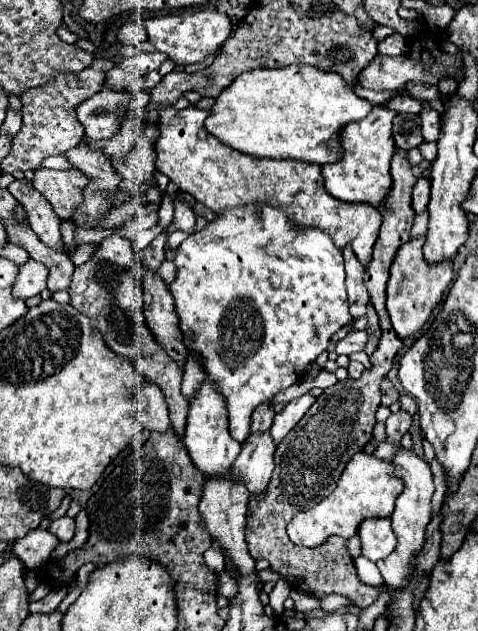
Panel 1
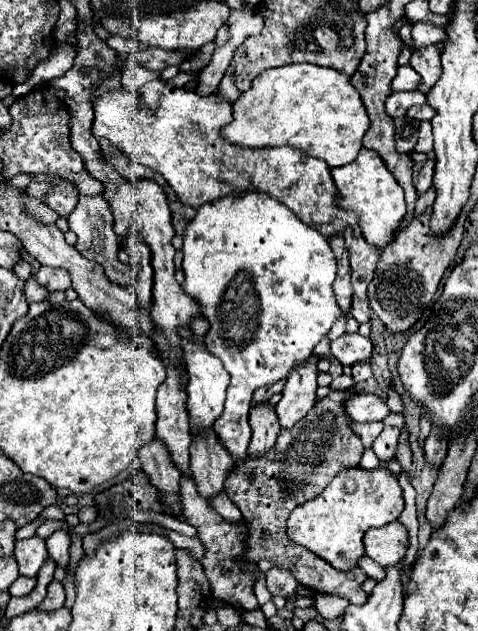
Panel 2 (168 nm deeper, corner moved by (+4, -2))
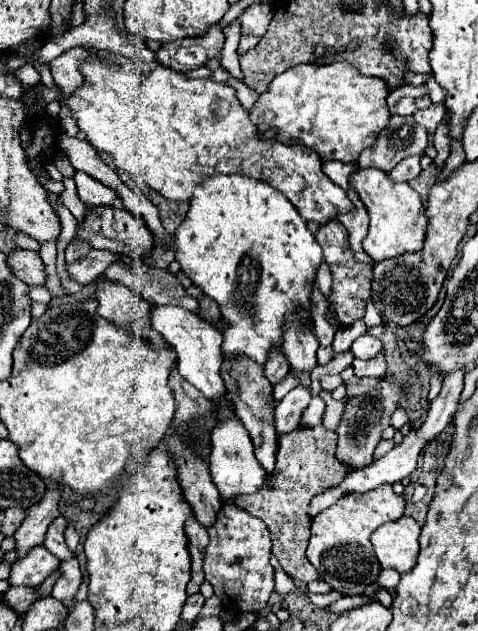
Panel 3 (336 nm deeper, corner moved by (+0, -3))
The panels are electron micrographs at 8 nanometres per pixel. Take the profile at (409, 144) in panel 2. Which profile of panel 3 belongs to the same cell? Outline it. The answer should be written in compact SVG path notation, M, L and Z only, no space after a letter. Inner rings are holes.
M391 115L389 127L385 127L379 133L377 141L359 155L357 163L361 169L375 167L381 171L389 171L405 157L423 153L427 145L429 135L425 127L421 127L413 117Z

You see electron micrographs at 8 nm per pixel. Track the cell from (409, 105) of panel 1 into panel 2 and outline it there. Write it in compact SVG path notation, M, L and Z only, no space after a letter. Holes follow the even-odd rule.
M423 104L423 106L413 106L407 110L407 116L409 118L415 118L415 120L431 120L435 116L435 110L429 108L429 104Z

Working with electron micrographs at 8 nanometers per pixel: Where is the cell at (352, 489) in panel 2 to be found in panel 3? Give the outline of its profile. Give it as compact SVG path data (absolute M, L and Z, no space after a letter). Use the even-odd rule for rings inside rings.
M381 485L373 493L353 493L341 497L337 505L319 513L311 523L311 539L307 547L307 559L319 573L319 577L331 585L333 591L343 595L363 595L365 587L379 579L379 561L373 545L369 545L371 533L387 521L397 521L405 511L405 499L395 495L391 485Z

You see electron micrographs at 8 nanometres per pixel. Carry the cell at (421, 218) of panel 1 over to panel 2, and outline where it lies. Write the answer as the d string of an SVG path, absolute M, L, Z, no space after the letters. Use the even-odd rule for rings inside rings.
M429 188L429 190L425 192L425 196L419 196L419 198L417 198L415 218L417 218L419 214L425 214L425 212L431 208L431 204L433 204L433 188Z

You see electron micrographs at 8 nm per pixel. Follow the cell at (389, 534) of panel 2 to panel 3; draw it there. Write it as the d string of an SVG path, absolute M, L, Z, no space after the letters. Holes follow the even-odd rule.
M399 517L373 531L371 543L383 569L395 569L397 573L409 573L419 555L419 531L421 527L413 517Z

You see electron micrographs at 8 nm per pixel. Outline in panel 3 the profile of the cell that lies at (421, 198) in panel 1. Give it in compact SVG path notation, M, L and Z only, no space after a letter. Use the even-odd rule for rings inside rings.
M445 117L445 121L441 121L441 125L437 127L437 131L433 133L433 147L437 149L437 157L435 163L441 167L445 165L445 159L449 157L449 117Z

